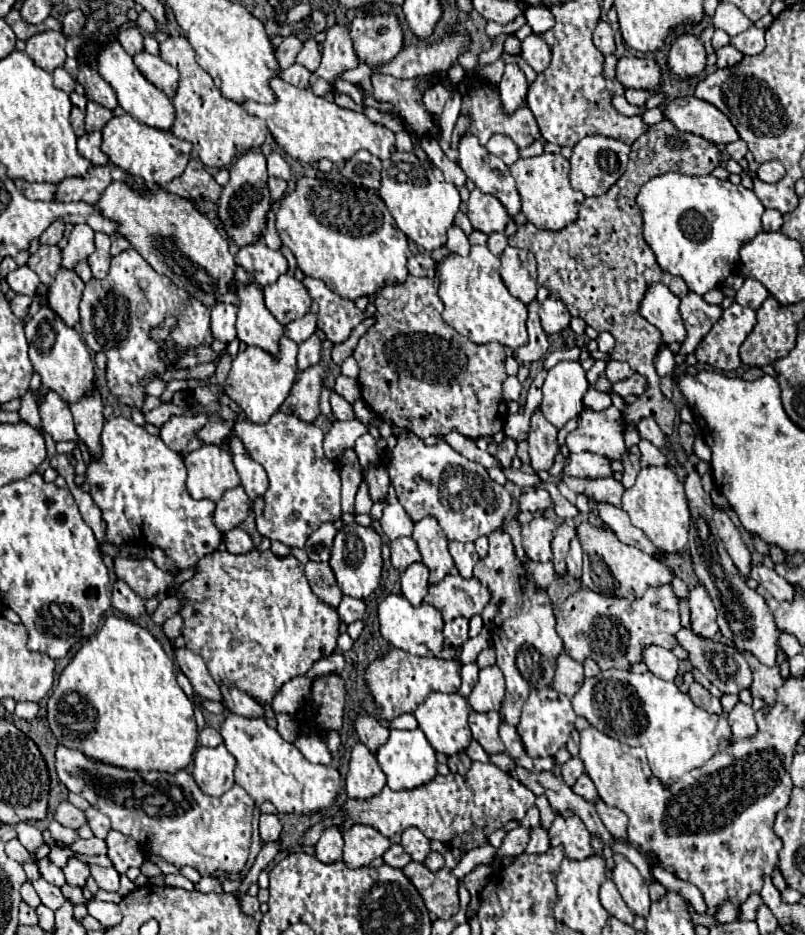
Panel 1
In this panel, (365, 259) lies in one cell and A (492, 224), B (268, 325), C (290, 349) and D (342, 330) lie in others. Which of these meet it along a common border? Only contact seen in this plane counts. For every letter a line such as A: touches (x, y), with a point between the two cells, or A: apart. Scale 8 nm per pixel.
A: apart
B: apart
C: apart
D: touches (329, 288)

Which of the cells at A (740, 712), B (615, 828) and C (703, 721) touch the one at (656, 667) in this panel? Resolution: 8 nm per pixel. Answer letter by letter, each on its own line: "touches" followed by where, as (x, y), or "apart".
A: apart
B: apart
C: touches (659, 677)

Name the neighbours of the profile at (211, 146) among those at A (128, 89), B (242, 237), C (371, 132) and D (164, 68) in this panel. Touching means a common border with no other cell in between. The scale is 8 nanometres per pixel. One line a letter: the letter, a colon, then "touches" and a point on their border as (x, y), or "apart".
A: touches (174, 114)
B: touches (241, 154)
C: touches (256, 116)
D: touches (177, 71)

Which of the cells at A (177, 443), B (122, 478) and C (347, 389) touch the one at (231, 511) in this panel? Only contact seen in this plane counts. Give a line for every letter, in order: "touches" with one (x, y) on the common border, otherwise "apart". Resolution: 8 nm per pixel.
A: apart
B: touches (213, 520)
C: apart

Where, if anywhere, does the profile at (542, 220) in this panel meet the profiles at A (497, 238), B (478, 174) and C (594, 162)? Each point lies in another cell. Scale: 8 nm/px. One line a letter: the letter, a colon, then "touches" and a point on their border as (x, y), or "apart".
A: apart
B: touches (515, 187)
C: touches (570, 181)

